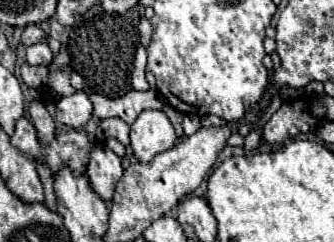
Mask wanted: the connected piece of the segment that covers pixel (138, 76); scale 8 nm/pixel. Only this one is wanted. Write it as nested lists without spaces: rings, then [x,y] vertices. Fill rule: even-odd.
[[[138,57],[136,67],[134,67],[134,71],[132,71],[132,87],[134,87],[136,91],[148,91],[148,89],[150,89],[148,81],[146,81],[146,77],[144,77],[144,63],[146,63],[146,61]]]

